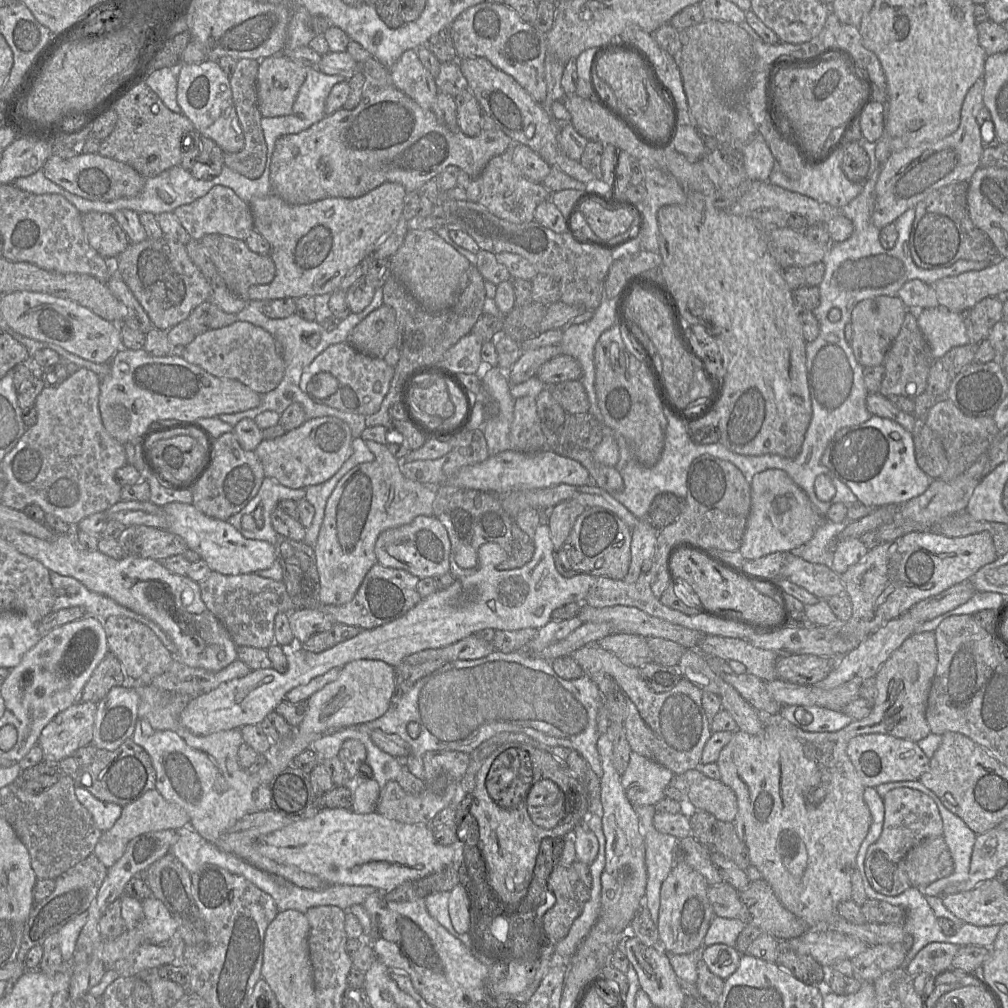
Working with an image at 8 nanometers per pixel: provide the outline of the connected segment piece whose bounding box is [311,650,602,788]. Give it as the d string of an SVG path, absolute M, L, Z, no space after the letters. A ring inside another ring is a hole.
M494 650L490 654L476 659L469 660L457 660L443 663L435 672L432 674L420 679L417 681L414 686L401 697L393 696L392 702L390 704L389 709L384 713L381 717L370 721L368 723L364 723L358 726L349 726L346 728L341 728L325 735L322 735L320 738L315 740L311 747L321 756L322 759L333 758L338 755L338 752L341 748L343 742L347 739L356 739L362 742L362 744L366 747L366 761L373 771L373 779L378 782L381 788L383 788L387 782L391 780L396 780L398 777L402 765L397 761L397 759L390 754L382 751L370 738L369 731L371 730L381 730L387 734L397 734L401 737L405 742L407 742L411 746L411 754L406 757L407 758L407 767L409 771L416 776L417 778L424 780L424 767L423 767L423 756L428 751L436 751L436 750L453 750L458 752L472 753L473 750L478 747L484 741L488 741L489 744L496 744L498 747L501 745L508 743L508 734L525 734L531 737L534 742L542 747L547 749L551 749L554 746L563 746L569 748L571 750L576 750L588 763L588 766L591 770L597 775L598 778L602 775L602 769L599 760L599 754L597 751L597 715L602 703L602 695L599 692L598 687L595 683L586 675L582 675L577 679L565 680L559 677L555 671L553 670L550 661L540 657L533 656L524 651L514 651L514 652L501 652L498 650ZM410 722L415 722L420 727L420 734L417 738L412 738L407 732L407 724Z

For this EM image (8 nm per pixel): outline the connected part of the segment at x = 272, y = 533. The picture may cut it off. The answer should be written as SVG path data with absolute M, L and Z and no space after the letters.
M265 477L257 495L239 513L231 516L228 523L247 539L275 545L277 533L271 523L272 511L281 500L298 502L305 494L305 488L291 489Z

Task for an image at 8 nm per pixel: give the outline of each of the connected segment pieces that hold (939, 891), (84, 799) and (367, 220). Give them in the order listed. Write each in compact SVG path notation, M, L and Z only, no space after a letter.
M919 779L911 781L897 781L881 784L875 789L883 799L885 794L898 787L916 789L929 796L936 804L943 823L942 835L953 858L954 870L949 876L940 878L921 890L926 895L941 896L950 884L965 881L969 875L969 867L976 834L957 815L950 812L939 800L937 795L924 786Z
M79 785L75 787L75 795L78 801L90 812L96 827L102 832L111 829L121 815L122 806L103 802Z
M386 182L357 198L331 197L309 204L292 205L273 193L253 198L249 206L254 229L270 243L270 257L275 264L276 274L269 284L251 286L247 300L296 299L331 294L337 290L345 275L360 264L402 218L406 193L401 184Z

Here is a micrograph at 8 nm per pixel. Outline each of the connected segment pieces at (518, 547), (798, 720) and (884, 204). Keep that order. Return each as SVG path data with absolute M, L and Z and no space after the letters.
M442 484L435 487L436 497L433 502L433 515L446 528L451 542L452 553L450 555L450 573L456 577L473 574L476 568L461 568L454 559L454 553L460 546L471 546L477 553L479 547L485 543L497 543L507 552L507 558L496 566L497 570L511 570L524 566L531 560L534 554L533 538L536 528L540 525L538 510L530 508L521 511L515 518L510 517L502 508L496 495L491 492L480 491L471 488L462 488Z
M811 705L783 706L779 714L791 724L808 732L835 732L853 721L841 710Z
M979 78L969 89L961 108L961 121L951 135L936 142L924 143L914 148L893 152L882 164L882 170L875 186L875 204L872 222L881 230L895 223L905 211L914 208L931 192L954 182L969 181L980 167L985 147L976 115L984 105L985 79Z

